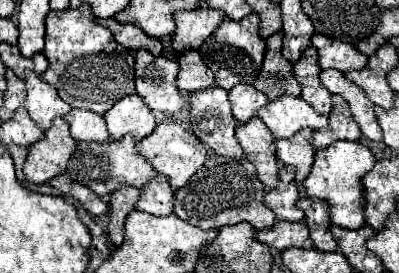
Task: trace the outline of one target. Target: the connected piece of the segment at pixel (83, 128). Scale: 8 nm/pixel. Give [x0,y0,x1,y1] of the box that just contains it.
[64,110,110,142]

